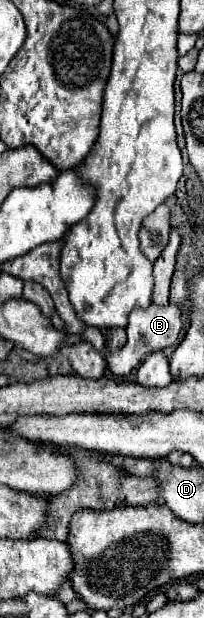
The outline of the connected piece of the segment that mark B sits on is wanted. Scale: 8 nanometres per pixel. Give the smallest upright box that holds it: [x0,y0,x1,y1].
[82,303,182,375]

